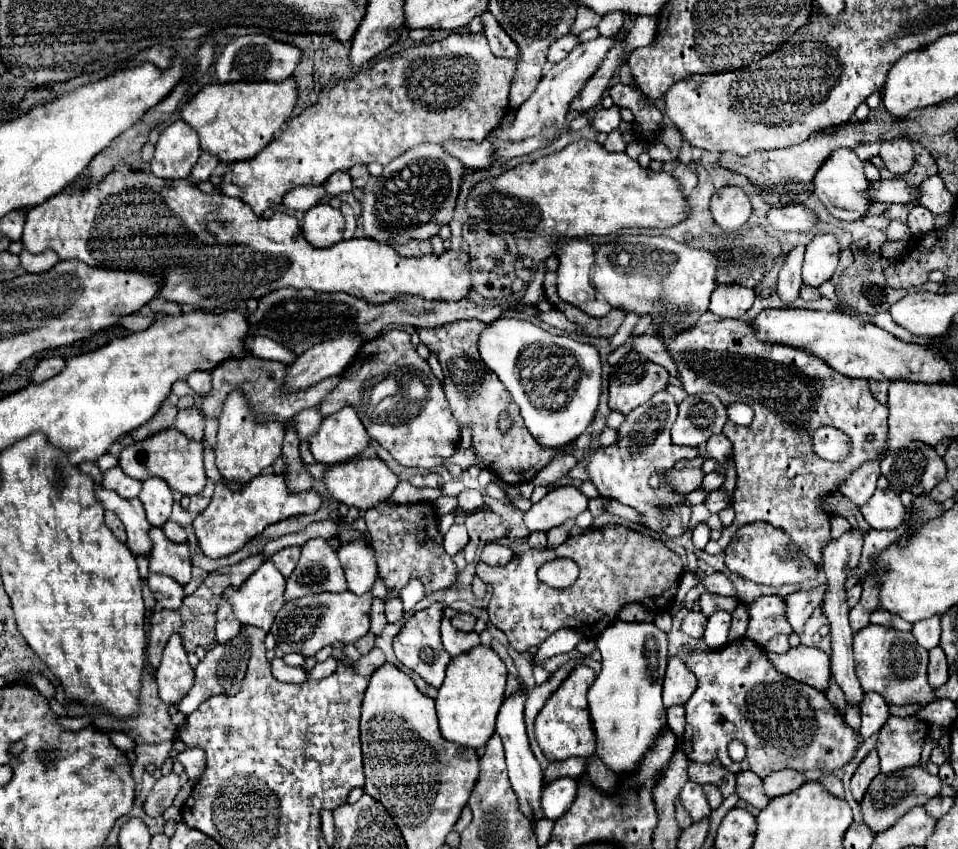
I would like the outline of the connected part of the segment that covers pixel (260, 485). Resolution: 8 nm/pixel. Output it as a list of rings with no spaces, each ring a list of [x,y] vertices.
[[[281,474],[257,476],[247,486],[243,486],[241,492],[231,492],[227,486],[217,484],[217,492],[213,494],[209,506],[193,520],[193,530],[203,554],[209,558],[221,558],[243,548],[251,538],[259,536],[269,524],[297,514],[311,514],[319,506],[321,498],[317,492],[307,490],[291,494],[285,488],[285,478],[281,478]]]

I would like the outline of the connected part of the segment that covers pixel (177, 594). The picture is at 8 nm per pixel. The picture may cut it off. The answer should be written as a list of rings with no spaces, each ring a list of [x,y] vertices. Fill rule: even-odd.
[[[149,574],[149,588],[153,590],[159,608],[165,610],[177,610],[183,604],[185,592],[183,586],[177,584],[173,578],[163,576],[163,574]]]

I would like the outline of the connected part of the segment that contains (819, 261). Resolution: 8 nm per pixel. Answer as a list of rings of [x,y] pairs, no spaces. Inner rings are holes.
[[[817,234],[805,252],[803,262],[803,282],[809,286],[819,286],[831,278],[839,260],[839,242],[833,234]]]

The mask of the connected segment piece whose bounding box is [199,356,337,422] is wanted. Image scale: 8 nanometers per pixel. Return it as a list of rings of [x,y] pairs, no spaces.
[[[245,356],[245,358],[229,358],[225,362],[221,362],[212,372],[213,388],[209,394],[199,396],[201,406],[205,410],[207,416],[219,416],[221,414],[221,406],[225,396],[233,390],[233,388],[243,388],[245,394],[249,396],[249,400],[253,402],[253,408],[259,412],[265,412],[267,416],[275,416],[283,422],[289,422],[297,412],[301,412],[303,408],[311,408],[321,404],[321,400],[337,386],[337,376],[325,378],[321,382],[317,382],[313,388],[305,388],[305,392],[285,392],[283,384],[285,384],[285,376],[287,376],[287,364],[281,362],[271,362],[271,360],[261,360],[255,356]]]

